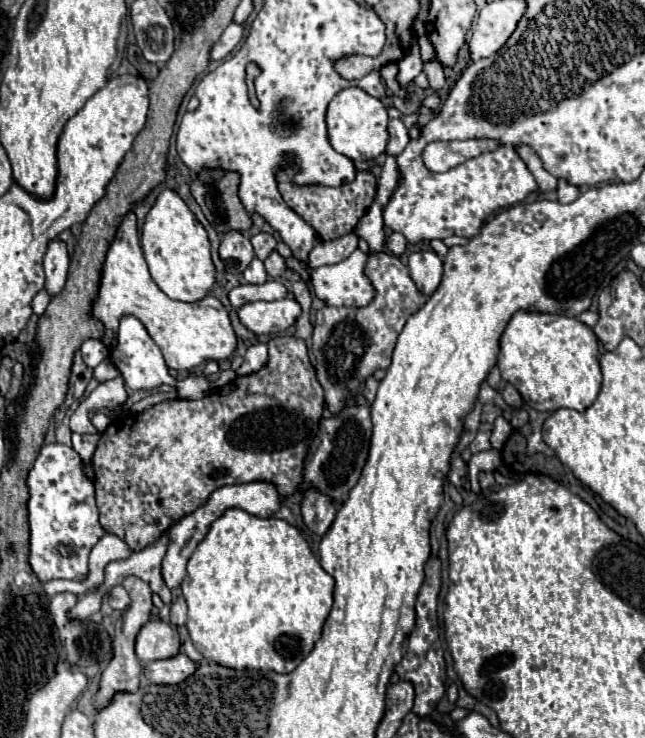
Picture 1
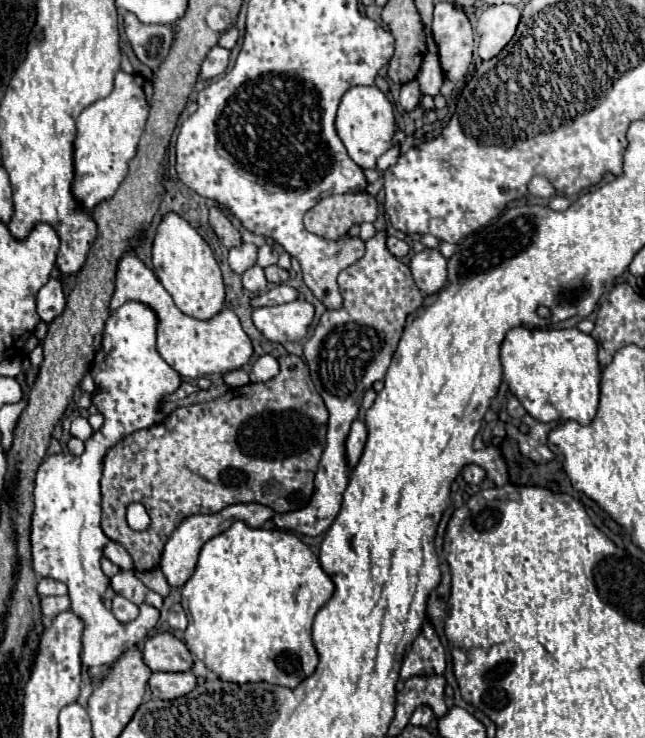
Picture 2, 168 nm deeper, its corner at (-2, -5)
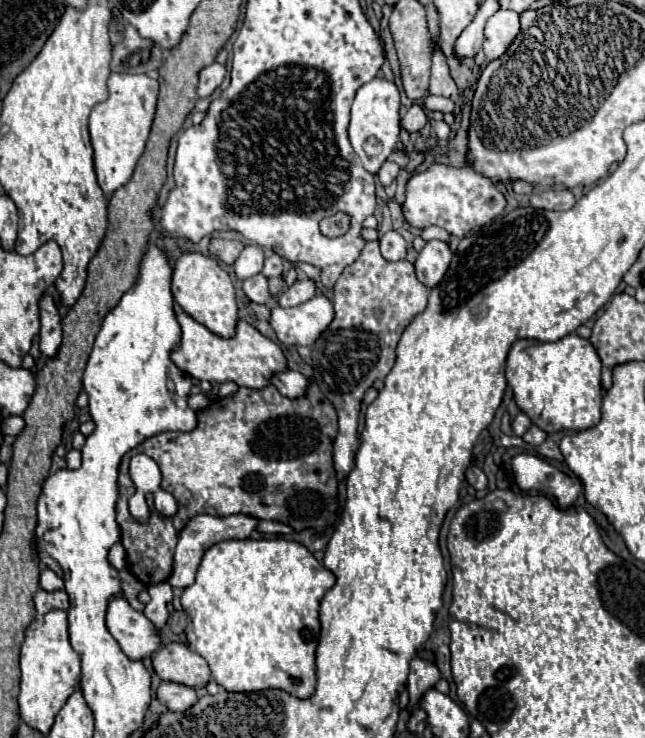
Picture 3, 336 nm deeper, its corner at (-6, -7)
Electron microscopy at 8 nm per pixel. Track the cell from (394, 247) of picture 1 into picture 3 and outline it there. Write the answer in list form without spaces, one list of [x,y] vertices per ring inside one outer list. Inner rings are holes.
[[[395,230],[391,232],[385,232],[381,238],[379,238],[379,248],[381,248],[381,254],[385,260],[403,260],[405,254],[407,254],[407,244],[403,240],[403,236]]]

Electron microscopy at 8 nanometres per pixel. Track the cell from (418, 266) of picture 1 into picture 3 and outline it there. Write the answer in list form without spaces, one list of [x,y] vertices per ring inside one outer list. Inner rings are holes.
[[[429,240],[425,244],[425,248],[419,252],[417,260],[415,260],[415,270],[417,270],[417,278],[427,286],[427,288],[435,288],[441,278],[445,276],[449,262],[451,262],[451,250],[447,242],[441,240]]]

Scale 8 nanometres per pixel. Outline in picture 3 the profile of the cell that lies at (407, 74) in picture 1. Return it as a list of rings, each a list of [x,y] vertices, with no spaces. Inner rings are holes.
[[[413,104],[407,110],[407,116],[403,116],[403,120],[401,120],[401,128],[407,132],[419,132],[425,124],[427,124],[427,116],[425,116],[423,108],[417,104]]]

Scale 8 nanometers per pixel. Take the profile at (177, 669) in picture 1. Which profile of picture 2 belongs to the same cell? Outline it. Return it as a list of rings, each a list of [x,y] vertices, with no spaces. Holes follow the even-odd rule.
[[[153,672],[149,678],[149,688],[155,698],[173,700],[189,694],[195,688],[195,674],[187,672]]]

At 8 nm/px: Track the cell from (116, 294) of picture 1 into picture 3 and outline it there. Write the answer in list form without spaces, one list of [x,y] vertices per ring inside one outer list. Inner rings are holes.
[[[179,312],[177,320],[181,324],[183,336],[181,336],[179,346],[171,354],[171,358],[183,372],[187,372],[189,376],[193,376],[197,380],[219,382],[219,384],[235,382],[237,386],[247,386],[247,388],[259,390],[259,388],[269,386],[271,376],[287,370],[287,358],[285,358],[283,350],[245,320],[239,320],[237,334],[233,338],[221,338],[221,336],[209,332],[203,324],[195,322],[185,312]]]

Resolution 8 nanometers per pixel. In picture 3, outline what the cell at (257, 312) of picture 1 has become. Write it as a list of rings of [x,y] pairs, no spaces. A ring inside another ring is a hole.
[[[319,294],[295,308],[273,308],[271,326],[277,338],[287,346],[313,346],[333,316],[331,300]]]

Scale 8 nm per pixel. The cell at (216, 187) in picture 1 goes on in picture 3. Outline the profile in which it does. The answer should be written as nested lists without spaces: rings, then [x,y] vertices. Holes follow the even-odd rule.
[[[219,236],[211,238],[211,244],[209,244],[209,254],[225,264],[233,264],[239,256],[239,252],[243,250],[243,244],[237,242],[237,240],[223,240]]]

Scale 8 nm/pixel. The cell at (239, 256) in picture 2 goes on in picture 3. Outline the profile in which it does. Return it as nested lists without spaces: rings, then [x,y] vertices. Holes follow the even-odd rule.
[[[245,246],[239,258],[233,264],[235,274],[239,280],[247,280],[251,276],[257,276],[263,268],[263,250],[259,246]]]

